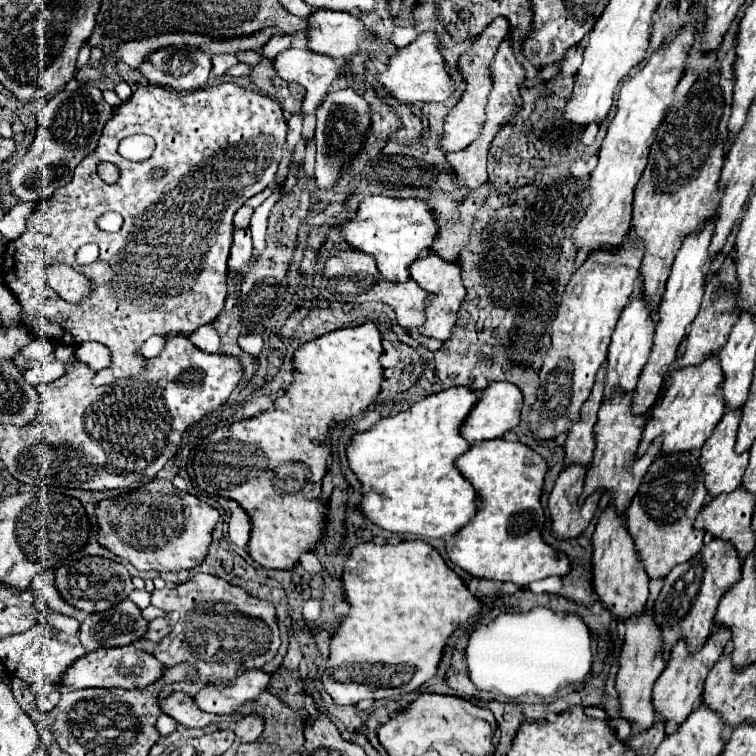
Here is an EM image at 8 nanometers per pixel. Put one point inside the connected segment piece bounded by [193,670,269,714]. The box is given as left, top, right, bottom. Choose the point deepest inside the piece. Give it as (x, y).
(246, 686)

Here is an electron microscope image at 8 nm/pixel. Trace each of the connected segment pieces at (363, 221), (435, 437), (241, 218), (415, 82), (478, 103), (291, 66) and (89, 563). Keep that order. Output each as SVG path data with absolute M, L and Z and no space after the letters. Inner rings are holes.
M367 196L359 202L355 218L341 226L341 238L353 250L375 258L377 270L387 282L407 282L407 266L421 254L429 252L431 242L437 236L435 216L429 212L423 200L399 200L389 196Z
M447 388L351 436L345 456L361 484L357 510L371 524L399 534L447 538L475 514L473 486L453 464L459 454L469 450L469 442L457 428L475 402L477 396L471 388Z
M241 206L241 208L237 210L237 214L235 214L235 226L239 226L239 228L247 228L251 216L253 216L253 208L249 208L249 206Z
M435 32L419 34L411 44L399 48L389 60L385 72L377 74L377 82L381 88L393 96L401 104L415 104L415 102L443 102L447 100L453 90L455 82L449 78L445 60L437 50L437 36Z
M495 18L495 22L491 22L479 34L479 38L459 56L457 72L463 76L467 86L461 94L461 100L445 116L443 134L441 134L441 140L439 140L439 148L443 152L447 152L447 154L449 152L459 152L459 150L467 148L479 136L479 130L483 128L483 106L487 102L487 94L491 92L491 78L487 76L487 66L489 66L491 58L495 56L495 50L499 48L499 44L503 42L505 36L507 36L507 20L505 18Z
M287 48L283 52L279 52L275 58L273 58L273 68L277 72L279 78L283 78L285 82L295 82L295 84L301 84L307 88L307 100L305 100L305 106L303 106L303 114L301 116L295 116L289 120L289 144L293 144L295 140L299 140L301 136L301 124L303 120L307 118L307 114L313 114L315 108L319 106L319 98L327 92L329 84L341 76L341 68L343 68L345 60L341 58L327 58L327 56L321 56L321 54L313 54L311 50L297 50L297 48Z
M85 556L73 564L59 566L55 570L55 588L67 604L71 604L73 608L83 610L87 614L103 612L103 610L115 606L115 602L119 602L119 598L127 598L129 592L133 592L131 576L125 570L125 566L115 560L101 558L101 556Z

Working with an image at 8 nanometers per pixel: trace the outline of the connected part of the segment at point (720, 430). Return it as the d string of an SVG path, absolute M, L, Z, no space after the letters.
M737 410L735 414L723 414L721 422L715 426L711 438L703 444L701 452L699 452L699 466L705 474L705 488L709 498L717 498L719 494L727 494L733 492L739 484L741 478L745 474L747 462L749 462L749 452L747 454L735 454L735 434L739 428L739 418L741 418L741 410Z

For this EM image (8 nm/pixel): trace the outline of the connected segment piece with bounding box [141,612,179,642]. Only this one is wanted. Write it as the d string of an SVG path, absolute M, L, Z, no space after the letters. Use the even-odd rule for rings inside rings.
M171 612L169 618L153 618L149 624L147 624L147 632L143 634L141 640L149 640L149 642L159 642L163 636L167 636L175 622L179 620L179 614L177 612Z

